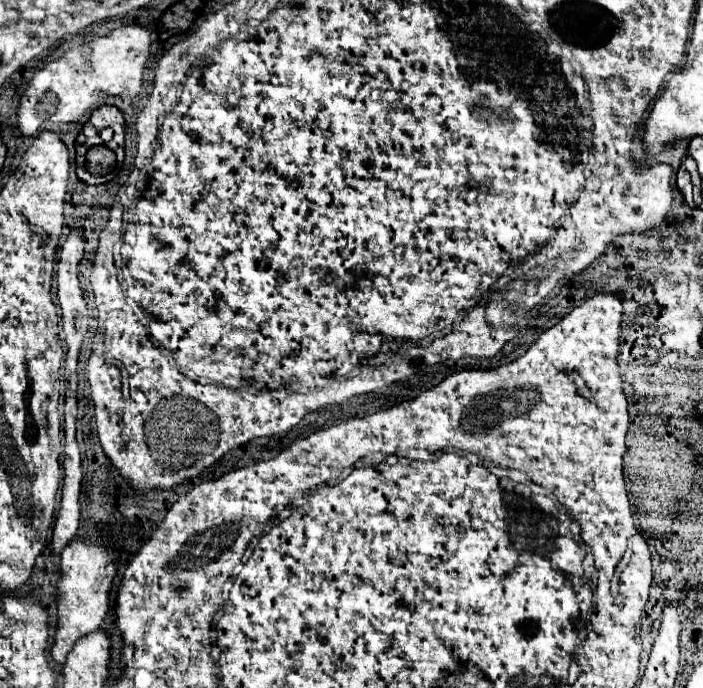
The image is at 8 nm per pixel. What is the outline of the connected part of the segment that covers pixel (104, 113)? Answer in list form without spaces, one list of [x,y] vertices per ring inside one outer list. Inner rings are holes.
[[[103,105],[99,109],[93,111],[93,115],[89,117],[89,121],[83,127],[83,133],[87,137],[89,145],[107,145],[109,149],[113,149],[117,153],[117,161],[119,165],[123,163],[123,137],[125,137],[125,119],[123,113],[113,107],[113,105]],[[105,127],[113,127],[115,135],[111,141],[103,141],[101,139],[101,131]]]

